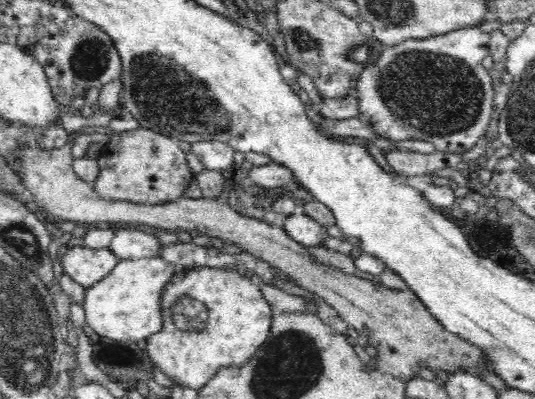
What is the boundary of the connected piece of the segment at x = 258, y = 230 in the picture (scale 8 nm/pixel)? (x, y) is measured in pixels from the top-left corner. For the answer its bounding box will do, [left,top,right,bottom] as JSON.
[19,131,486,381]

